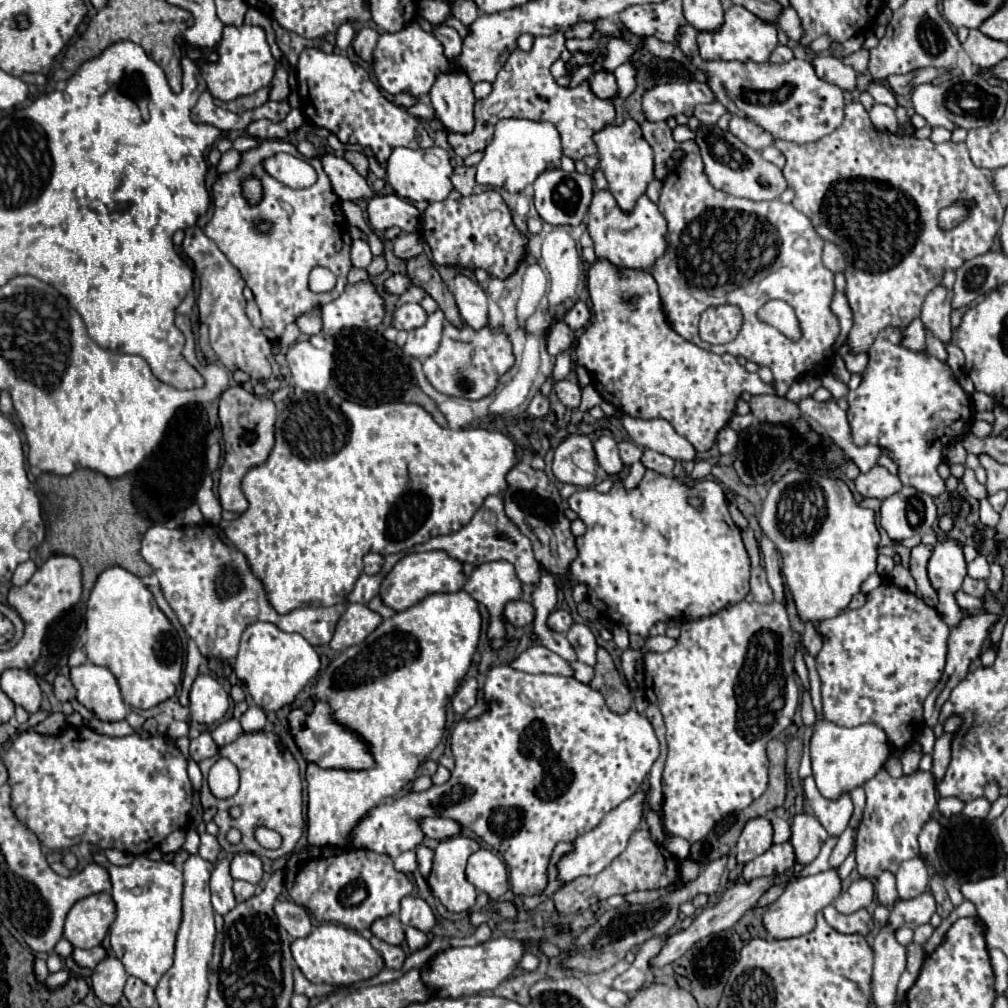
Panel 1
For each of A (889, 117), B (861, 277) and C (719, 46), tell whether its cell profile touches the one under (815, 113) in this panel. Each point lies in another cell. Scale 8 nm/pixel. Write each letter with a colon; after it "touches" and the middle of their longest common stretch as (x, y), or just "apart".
A: apart
B: touches (820, 137)
C: touches (722, 59)

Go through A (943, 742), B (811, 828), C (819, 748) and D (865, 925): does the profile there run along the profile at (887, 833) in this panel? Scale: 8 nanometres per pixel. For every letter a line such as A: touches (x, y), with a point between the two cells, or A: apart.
A: touches (933, 778)
B: apart
C: touches (872, 777)
D: apart

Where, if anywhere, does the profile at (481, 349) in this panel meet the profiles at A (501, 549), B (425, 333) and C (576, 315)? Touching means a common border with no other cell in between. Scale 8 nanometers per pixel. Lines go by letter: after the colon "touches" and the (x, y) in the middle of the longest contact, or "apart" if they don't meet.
A: apart
B: touches (439, 344)
C: apart

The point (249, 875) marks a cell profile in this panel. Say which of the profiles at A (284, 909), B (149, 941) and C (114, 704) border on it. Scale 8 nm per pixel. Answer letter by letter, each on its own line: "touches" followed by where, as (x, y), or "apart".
A: apart
B: apart
C: apart

